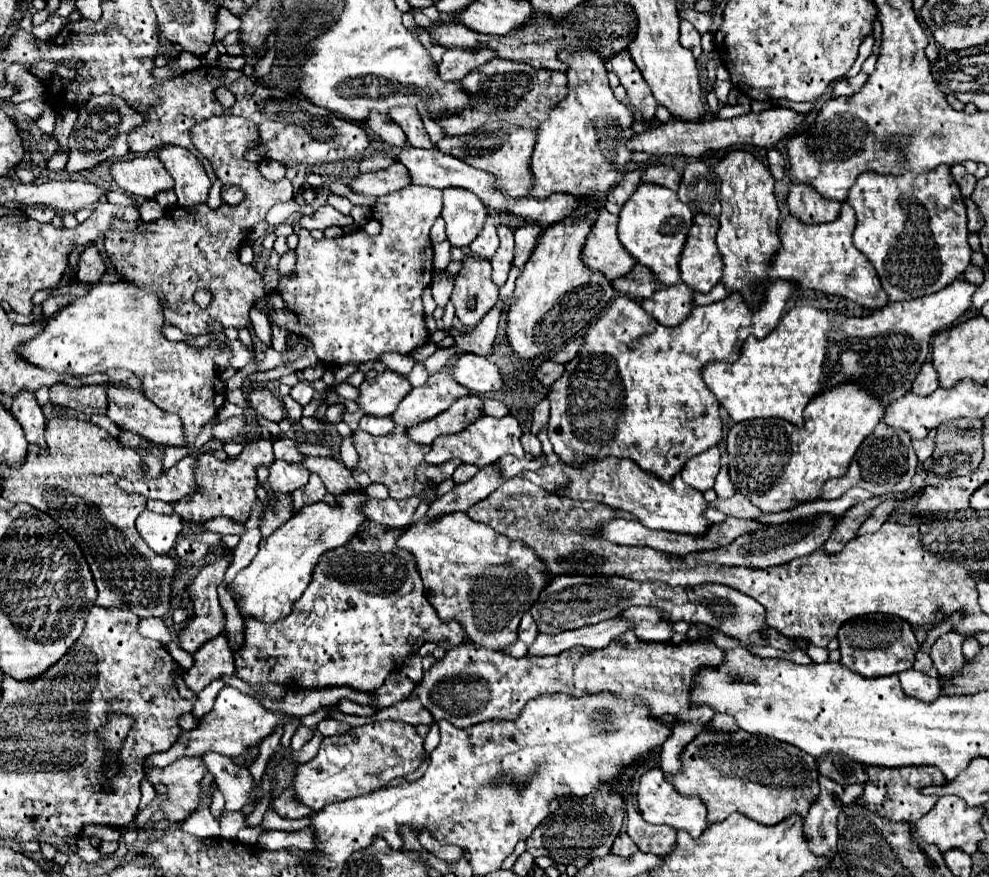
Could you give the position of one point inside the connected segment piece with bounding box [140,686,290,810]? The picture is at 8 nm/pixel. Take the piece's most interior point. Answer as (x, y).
(237, 721)

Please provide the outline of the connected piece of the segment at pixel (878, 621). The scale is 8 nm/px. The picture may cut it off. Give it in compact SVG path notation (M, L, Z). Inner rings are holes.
M868 614L844 622L838 630L838 642L842 654L840 664L868 678L900 674L902 670L912 668L914 654L920 650L912 626L902 618L886 614Z

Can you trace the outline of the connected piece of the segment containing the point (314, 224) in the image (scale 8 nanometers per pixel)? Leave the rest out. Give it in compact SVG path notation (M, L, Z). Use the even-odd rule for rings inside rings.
M325 205L320 207L312 215L303 216L300 220L301 228L306 228L309 231L321 230L324 231L325 228L338 225L340 227L345 227L346 225L352 225L354 223L351 215L344 215L338 212L330 205Z

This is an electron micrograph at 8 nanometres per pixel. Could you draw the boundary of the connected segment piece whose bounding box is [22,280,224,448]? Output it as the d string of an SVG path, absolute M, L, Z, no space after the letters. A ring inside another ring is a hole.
M118 280L114 284L94 284L86 296L76 298L66 308L62 308L58 314L48 318L44 332L38 334L34 340L22 346L22 356L30 360L32 364L54 370L54 372L72 372L72 374L94 374L94 372L106 372L108 368L124 368L136 374L142 382L144 394L148 400L152 400L160 410L174 412L182 420L182 432L184 432L184 444L190 448L202 428L214 420L216 412L224 404L224 384L218 378L218 370L214 364L214 356L222 352L222 340L212 340L204 348L188 346L186 342L170 342L162 334L164 328L164 312L160 298L154 290L136 286L128 280Z

